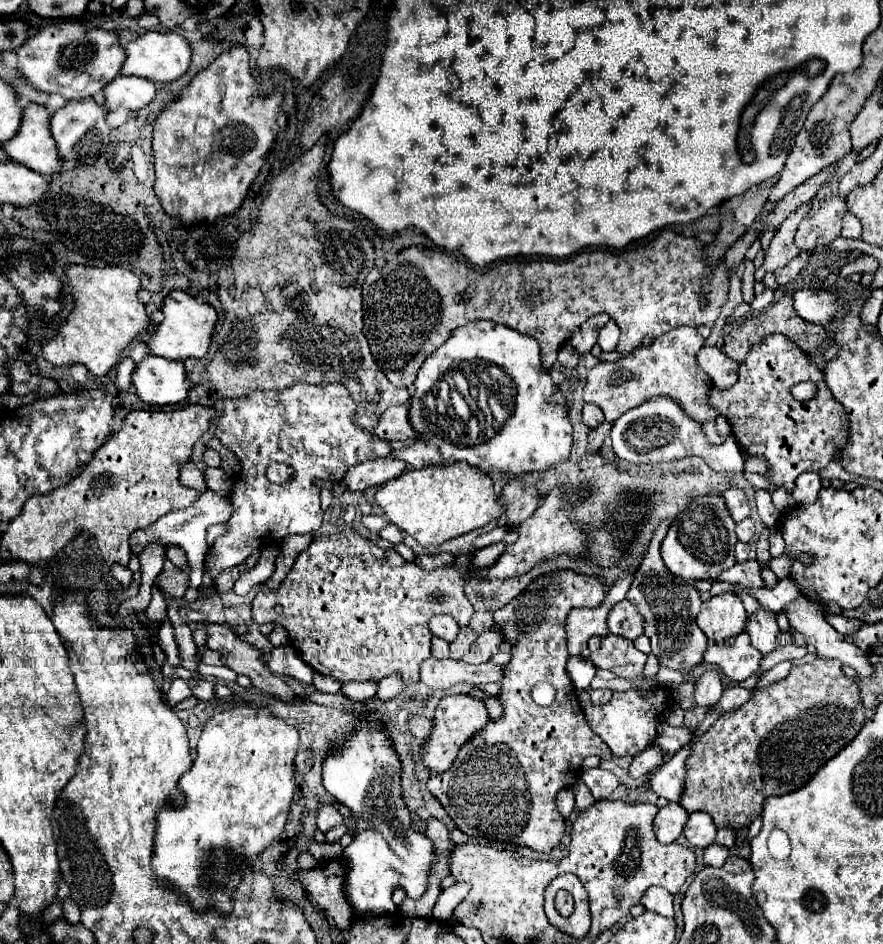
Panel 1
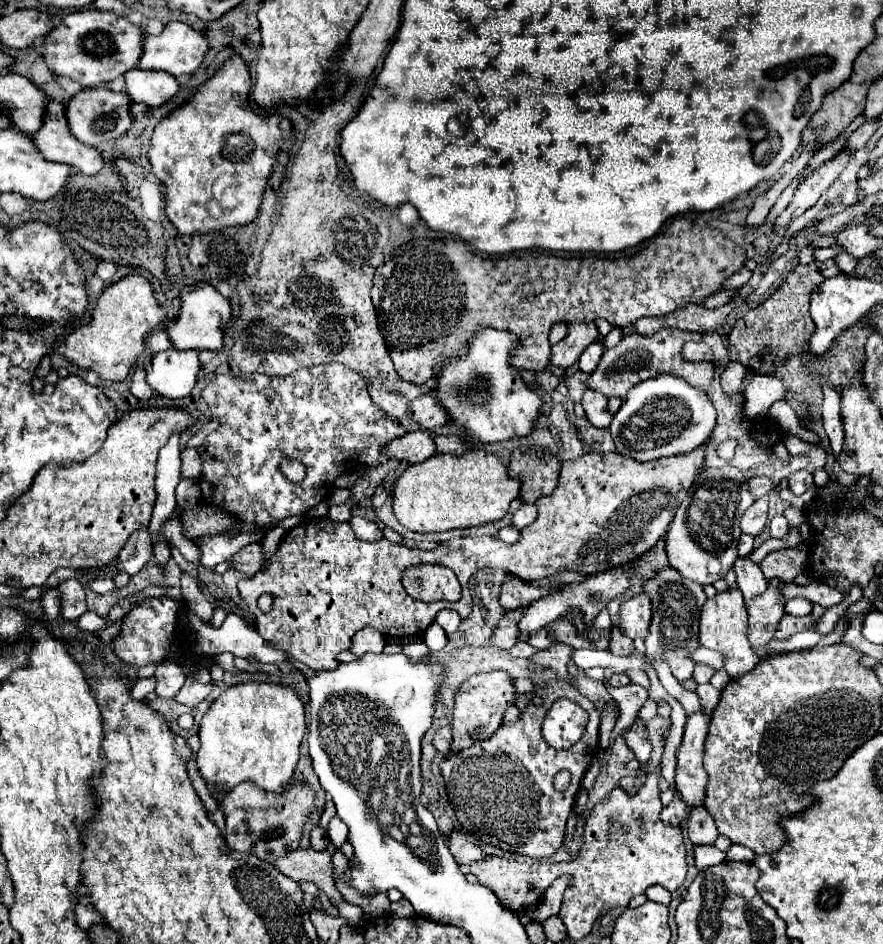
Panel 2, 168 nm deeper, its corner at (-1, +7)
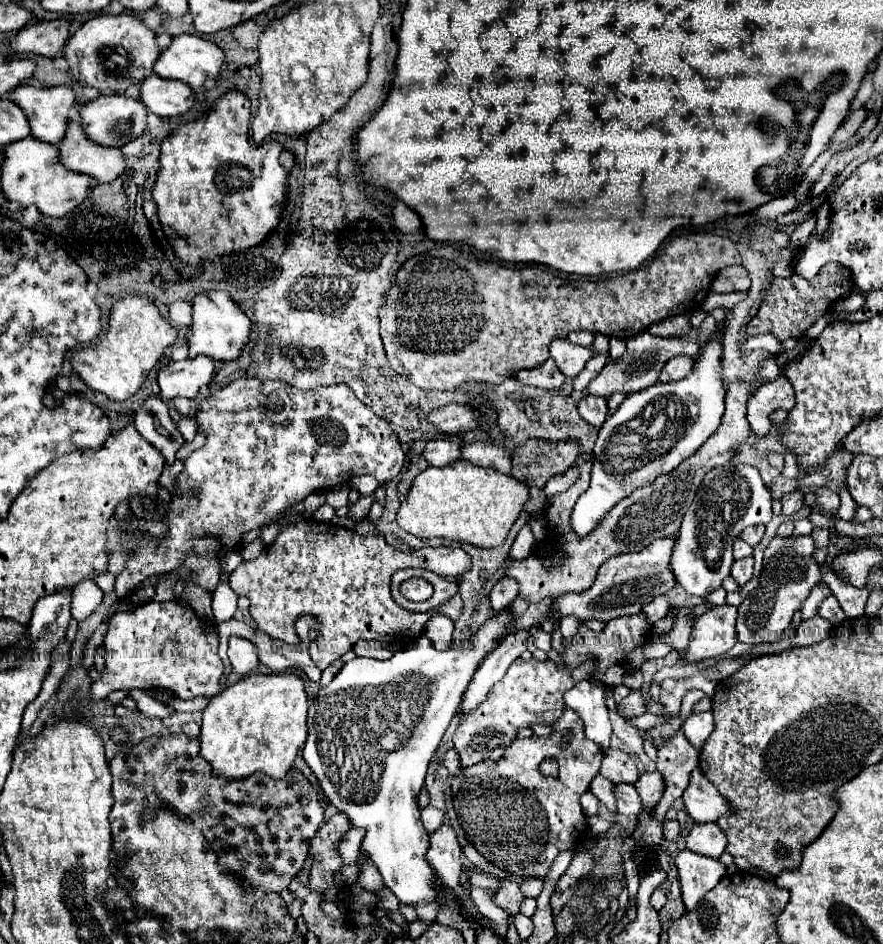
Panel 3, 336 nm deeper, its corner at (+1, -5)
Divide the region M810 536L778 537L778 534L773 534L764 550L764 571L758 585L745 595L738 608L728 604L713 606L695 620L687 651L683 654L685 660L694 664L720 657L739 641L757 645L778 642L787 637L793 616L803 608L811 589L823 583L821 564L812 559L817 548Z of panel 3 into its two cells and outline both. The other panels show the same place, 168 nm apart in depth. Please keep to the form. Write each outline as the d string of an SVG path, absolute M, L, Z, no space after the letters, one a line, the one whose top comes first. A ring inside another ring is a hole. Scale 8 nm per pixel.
M773 534L770 537L770 544L764 550L764 571L758 585L745 595L742 604L738 606L736 632L741 643L769 644L787 637L793 616L803 608L811 589L823 583L821 564L812 559L817 548L810 536L778 537L778 534Z
M723 604L708 609L695 620L687 647L683 654L692 664L714 659L730 651L738 643L736 621L738 608Z

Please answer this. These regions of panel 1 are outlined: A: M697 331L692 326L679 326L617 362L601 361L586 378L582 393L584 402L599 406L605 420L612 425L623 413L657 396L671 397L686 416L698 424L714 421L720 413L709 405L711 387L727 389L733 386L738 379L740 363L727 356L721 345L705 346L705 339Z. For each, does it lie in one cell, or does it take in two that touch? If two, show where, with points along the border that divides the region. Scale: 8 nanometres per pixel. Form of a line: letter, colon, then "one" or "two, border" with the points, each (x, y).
A: two, border (704, 345), (695, 355), (695, 359), (714, 385)

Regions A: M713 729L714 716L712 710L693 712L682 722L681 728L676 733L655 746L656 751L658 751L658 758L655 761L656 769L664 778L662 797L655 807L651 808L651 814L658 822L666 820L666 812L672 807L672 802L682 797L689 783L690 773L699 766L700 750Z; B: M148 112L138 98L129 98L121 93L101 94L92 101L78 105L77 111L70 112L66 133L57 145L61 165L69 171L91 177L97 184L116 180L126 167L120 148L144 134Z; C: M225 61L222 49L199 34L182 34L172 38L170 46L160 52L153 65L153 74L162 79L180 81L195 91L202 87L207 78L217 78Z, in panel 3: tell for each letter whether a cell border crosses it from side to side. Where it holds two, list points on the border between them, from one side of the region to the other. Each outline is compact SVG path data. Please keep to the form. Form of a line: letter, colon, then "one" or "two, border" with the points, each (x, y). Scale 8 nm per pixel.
A: two, border (681, 727), (685, 738), (699, 750)
B: two, border (77, 110), (78, 122), (82, 132), (88, 139), (106, 147), (119, 148)
C: one

